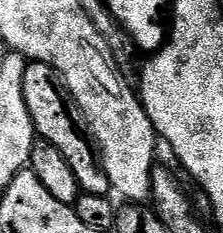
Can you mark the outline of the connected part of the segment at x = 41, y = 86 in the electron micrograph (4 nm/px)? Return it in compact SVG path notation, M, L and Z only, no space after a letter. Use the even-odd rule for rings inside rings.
M27 62L24 73L24 99L34 122L37 138L46 139L56 145L60 153L64 153L64 161L72 165L72 173L76 173L79 188L88 195L109 196L112 188L97 142L90 133L77 101L73 99L57 70L48 64Z

